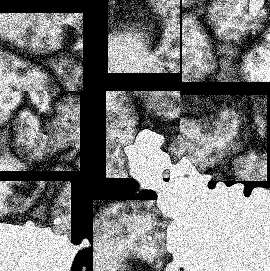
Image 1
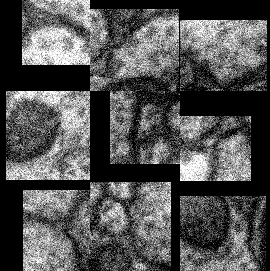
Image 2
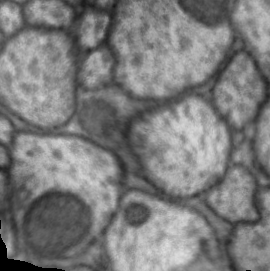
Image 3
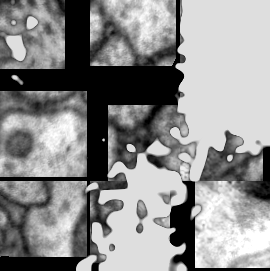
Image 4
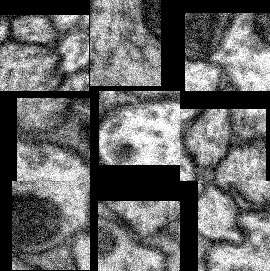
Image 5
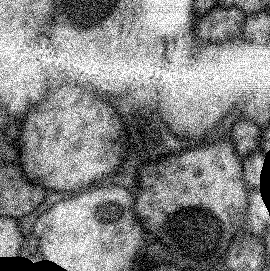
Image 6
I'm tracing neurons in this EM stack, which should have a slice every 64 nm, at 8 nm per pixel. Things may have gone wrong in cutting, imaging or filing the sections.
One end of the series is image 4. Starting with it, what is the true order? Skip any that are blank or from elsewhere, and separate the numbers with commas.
4, 6, 3, 2, 5, 1

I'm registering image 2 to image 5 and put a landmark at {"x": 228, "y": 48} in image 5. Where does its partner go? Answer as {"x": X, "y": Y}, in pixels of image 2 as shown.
{"x": 249, "y": 258}

